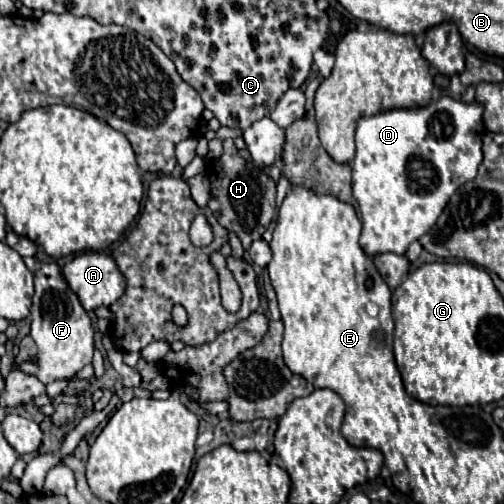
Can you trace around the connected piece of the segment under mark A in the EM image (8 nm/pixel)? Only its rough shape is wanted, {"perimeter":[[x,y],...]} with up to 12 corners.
{"perimeter":[[86,251],[64,265],[86,311],[114,305],[126,289],[116,259]]}

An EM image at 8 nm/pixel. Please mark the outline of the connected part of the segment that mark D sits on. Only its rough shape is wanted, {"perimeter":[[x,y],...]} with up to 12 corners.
{"perimeter":[[484,107],[360,117],[368,255],[404,253],[476,177]]}

